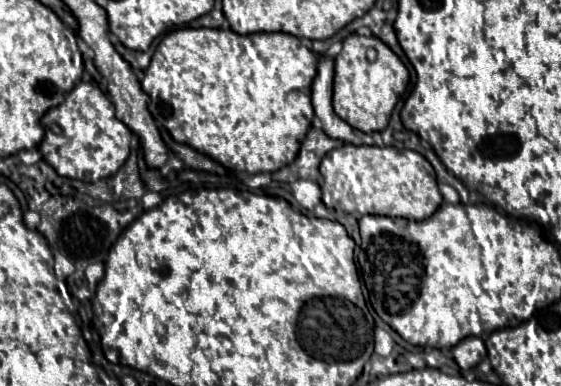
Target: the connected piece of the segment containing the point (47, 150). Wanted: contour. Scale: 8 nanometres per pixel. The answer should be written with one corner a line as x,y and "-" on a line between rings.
79,82
67,94
63,104
59,104
59,106
45,112
41,122
45,126
45,138
39,144
39,152
41,152
43,160
49,162
55,168
55,172
59,176
75,178
75,180
83,180
83,182
97,182
97,180
113,176
129,156
131,130
115,116
115,106
111,104
111,100
95,84

